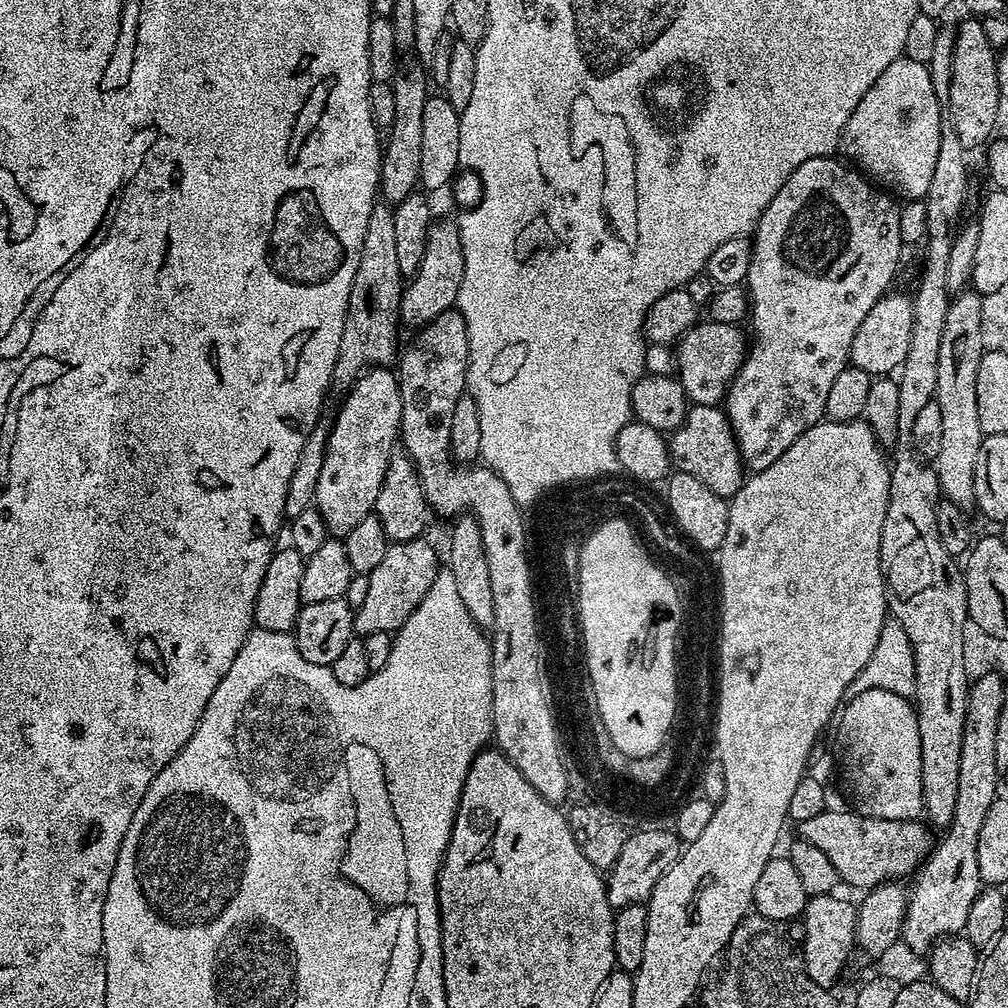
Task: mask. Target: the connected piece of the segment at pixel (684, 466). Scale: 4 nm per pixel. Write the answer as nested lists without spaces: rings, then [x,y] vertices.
[[[692,404],[689,407],[682,426],[671,433],[668,440],[668,455],[672,458],[672,468],[675,471],[691,474],[692,477],[698,478],[698,482],[702,482],[710,490],[714,490],[714,494],[725,498],[735,496],[736,491],[746,479],[746,469],[740,461],[740,451],[728,421],[728,413],[723,407],[714,404]]]

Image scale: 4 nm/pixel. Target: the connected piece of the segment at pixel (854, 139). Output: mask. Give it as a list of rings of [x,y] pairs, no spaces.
[[[905,58],[890,62],[890,66],[882,70],[878,82],[874,82],[874,86],[866,90],[866,98],[862,98],[858,106],[854,106],[854,114],[850,114],[844,133],[840,136],[840,148],[845,152],[843,155],[858,166],[861,173],[867,174],[889,193],[897,197],[904,196],[905,201],[923,200],[930,190],[930,178],[933,177],[938,157],[940,108],[938,94],[934,94],[934,82],[930,82],[927,64]]]

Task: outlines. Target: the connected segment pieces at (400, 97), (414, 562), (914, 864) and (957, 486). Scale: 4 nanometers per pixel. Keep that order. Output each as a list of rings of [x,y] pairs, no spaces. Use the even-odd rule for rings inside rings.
[[[423,63],[408,64],[405,68],[403,65],[391,85],[394,90],[394,122],[387,129],[386,139],[382,144],[378,190],[389,205],[395,206],[404,201],[420,184],[422,110],[430,95],[430,77]]]
[[[421,538],[410,542],[389,543],[381,564],[367,573],[366,599],[362,601],[362,606],[354,609],[354,632],[357,637],[383,632],[396,633],[406,618],[414,614],[418,602],[426,598],[426,590],[434,586],[434,578],[442,568],[441,557],[440,560],[436,557],[435,550],[426,541]]]
[[[825,810],[798,825],[798,836],[810,842],[810,846],[818,846],[818,850],[830,858],[845,885],[871,890],[880,884],[903,881],[903,876],[911,877],[923,865],[934,847],[934,836],[928,833],[927,827],[929,825],[920,820],[874,818],[859,810]]]
[[[957,292],[948,301],[946,326],[942,326],[942,342],[938,345],[938,386],[935,403],[942,410],[942,446],[934,457],[936,477],[943,499],[954,502],[962,510],[976,503],[974,498],[974,462],[984,441],[978,426],[978,362],[985,349],[982,344],[982,300],[979,292]]]

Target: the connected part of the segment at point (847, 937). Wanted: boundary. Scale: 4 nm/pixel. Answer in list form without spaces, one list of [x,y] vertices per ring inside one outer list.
[[[840,894],[827,896],[810,896],[804,908],[802,923],[804,923],[804,944],[802,955],[806,974],[818,982],[818,986],[826,989],[833,987],[832,983],[844,972],[852,951],[857,951],[856,942],[856,909],[855,903],[843,900]]]

